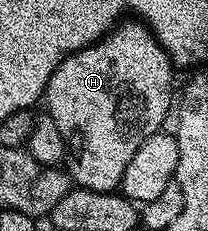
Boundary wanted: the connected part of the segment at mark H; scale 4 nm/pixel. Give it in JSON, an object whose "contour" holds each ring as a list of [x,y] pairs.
{"contour":[[[135,18],[116,23],[102,40],[66,56],[57,70],[53,70],[45,93],[45,112],[57,122],[57,130],[61,130],[61,138],[65,138],[65,168],[78,187],[102,192],[113,192],[120,187],[125,168],[137,148],[160,131],[162,119],[177,92],[175,75],[177,69],[167,51],[159,45],[146,23]]]}

